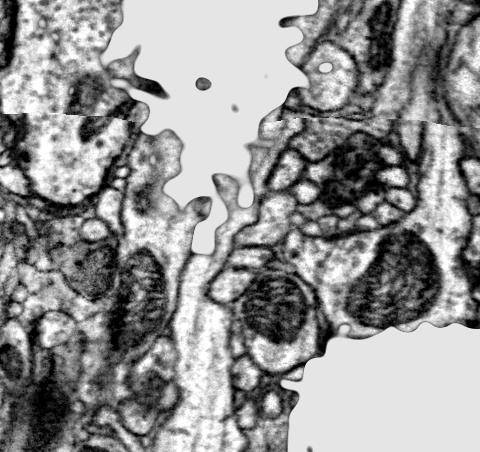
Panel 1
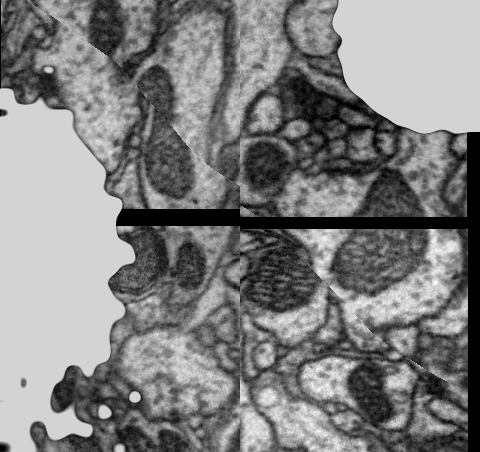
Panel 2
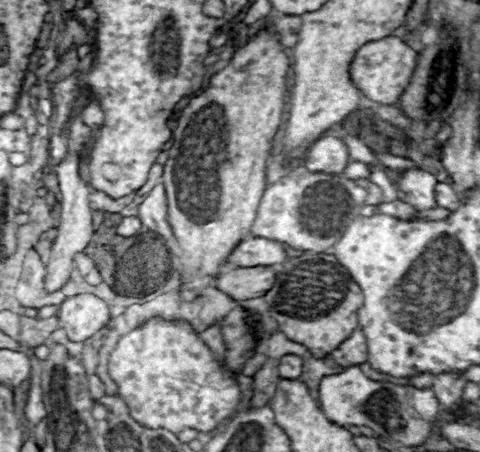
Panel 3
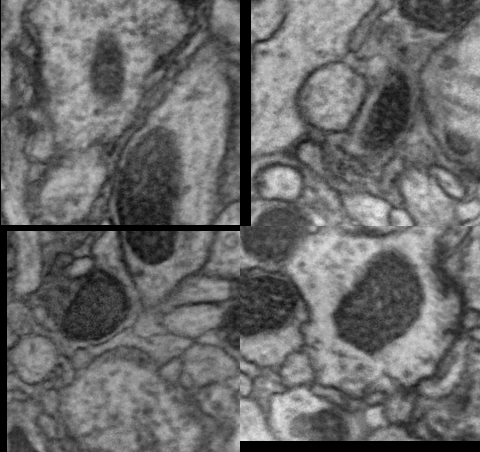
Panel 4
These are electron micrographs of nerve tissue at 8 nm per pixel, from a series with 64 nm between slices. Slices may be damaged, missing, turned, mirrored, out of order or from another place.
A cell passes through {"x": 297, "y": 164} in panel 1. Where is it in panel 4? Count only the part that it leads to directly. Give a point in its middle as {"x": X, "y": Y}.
{"x": 287, "y": 183}

